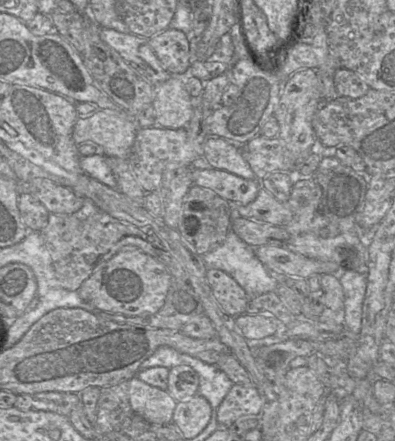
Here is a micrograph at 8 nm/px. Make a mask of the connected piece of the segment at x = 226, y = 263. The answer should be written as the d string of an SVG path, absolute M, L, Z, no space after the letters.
M231 229L225 241L216 249L202 255L202 259L208 269L219 269L228 273L245 290L250 300L261 294L276 291L279 285L255 255L254 248L244 242Z

